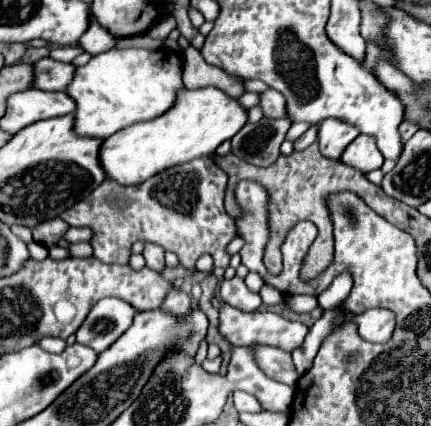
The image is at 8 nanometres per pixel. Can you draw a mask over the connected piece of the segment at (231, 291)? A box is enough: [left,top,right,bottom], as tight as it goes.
[219,276,261,312]

